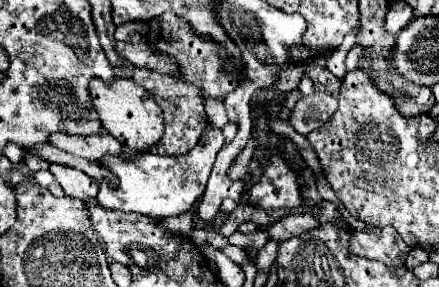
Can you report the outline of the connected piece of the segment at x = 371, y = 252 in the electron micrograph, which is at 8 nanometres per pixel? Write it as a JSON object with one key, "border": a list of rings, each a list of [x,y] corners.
{"border":[[[367,225],[363,231],[351,231],[349,253],[353,255],[381,261],[385,265],[403,265],[409,251],[409,245],[401,241],[394,227],[377,229]]]}

